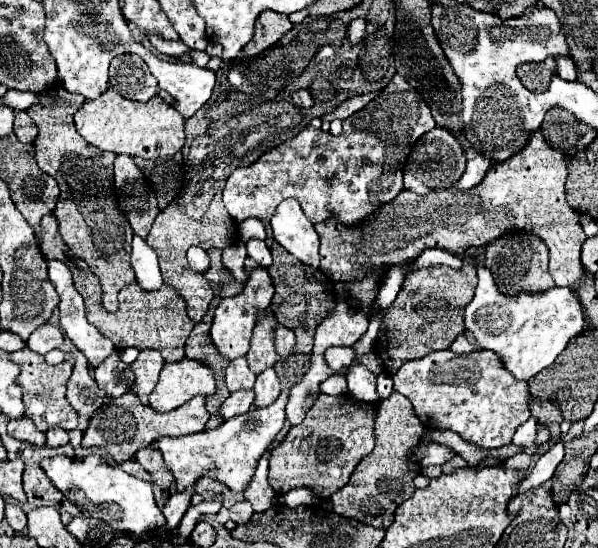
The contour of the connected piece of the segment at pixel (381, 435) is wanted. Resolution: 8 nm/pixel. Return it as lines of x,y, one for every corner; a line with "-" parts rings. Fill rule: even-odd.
393,392
389,398
375,404
375,448
353,470
345,488
331,496
333,512
373,528
389,528
393,524
393,512
399,504
413,496
413,478
421,472
421,466
409,458
409,452
421,442
425,426
415,416
411,402
405,396

